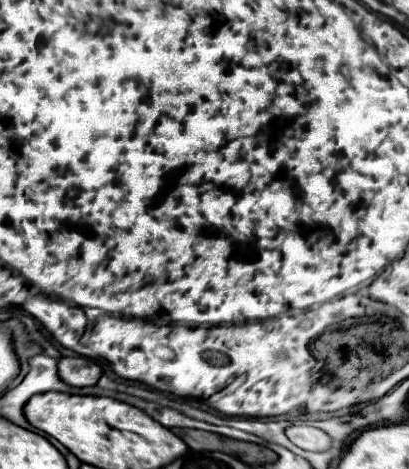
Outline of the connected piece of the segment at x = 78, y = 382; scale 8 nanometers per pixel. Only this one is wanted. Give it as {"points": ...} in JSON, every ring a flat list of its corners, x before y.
{"points":[[61,357,59,359,59,377,71,387,95,385,101,379,101,367,87,357]]}

